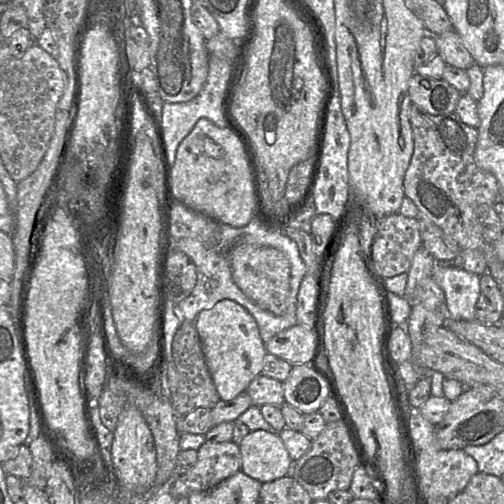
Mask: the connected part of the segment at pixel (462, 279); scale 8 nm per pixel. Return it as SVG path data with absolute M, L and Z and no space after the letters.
M435 262L432 276L444 291L447 314L455 320L476 321L481 276L453 264Z

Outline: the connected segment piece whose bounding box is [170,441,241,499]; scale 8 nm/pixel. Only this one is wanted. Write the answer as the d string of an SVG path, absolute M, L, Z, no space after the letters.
M205 442L197 450L197 461L187 473L179 476L170 489L173 498L204 492L229 478L241 468L238 444Z

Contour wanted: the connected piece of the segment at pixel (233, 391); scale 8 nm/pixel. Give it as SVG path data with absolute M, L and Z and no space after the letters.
M224 299L201 311L194 325L220 400L230 401L245 392L251 381L261 374L263 359L268 353L254 317L235 301Z

